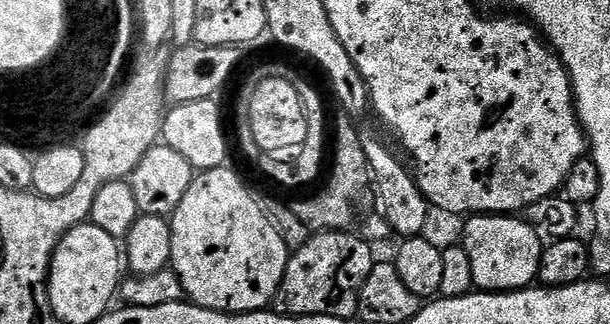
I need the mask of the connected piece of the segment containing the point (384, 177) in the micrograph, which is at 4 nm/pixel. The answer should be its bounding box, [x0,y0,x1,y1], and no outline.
[358,127,430,239]

